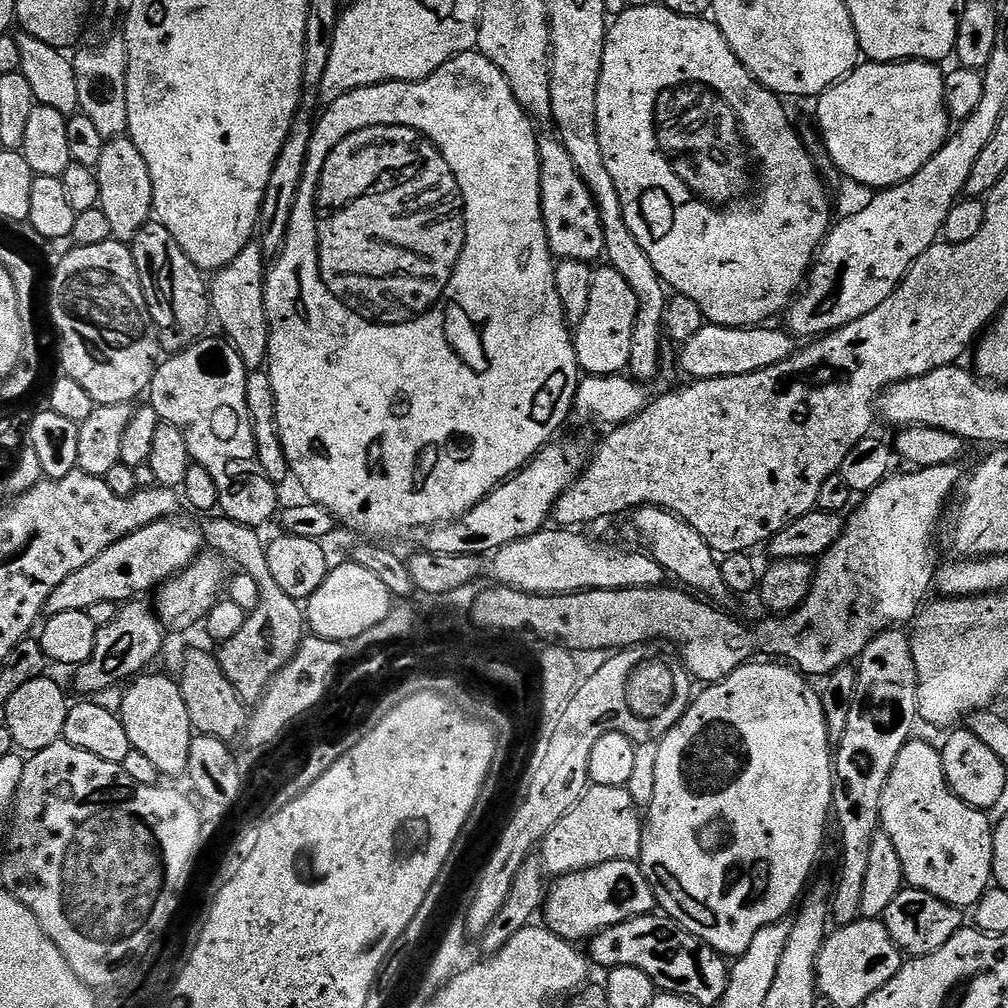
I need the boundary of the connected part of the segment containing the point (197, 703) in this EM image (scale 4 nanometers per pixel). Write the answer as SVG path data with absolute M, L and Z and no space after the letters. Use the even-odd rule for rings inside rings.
M196 648L193 652L188 652L184 656L184 665L180 668L180 676L178 675L178 683L182 690L182 702L186 702L186 714L190 714L190 722L193 729L201 736L213 736L219 740L235 741L234 738L240 731L245 731L246 725L250 720L250 712L243 700L234 690L234 686L230 686L230 682L226 678L226 674L222 674L222 666L219 659L215 655L212 656L202 649Z

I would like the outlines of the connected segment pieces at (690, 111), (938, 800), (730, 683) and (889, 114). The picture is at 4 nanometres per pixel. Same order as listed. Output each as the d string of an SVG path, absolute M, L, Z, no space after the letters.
M654 2L650 6L641 8L627 7L619 16L611 21L608 37L604 40L604 53L602 54L602 74L598 78L598 146L602 146L602 159L606 162L606 170L610 170L610 178L614 178L614 187L618 189L618 198L622 198L622 214L626 218L626 226L630 226L630 234L638 238L638 246L646 250L646 258L654 262L654 270L658 270L660 279L673 293L690 298L690 302L698 302L698 310L702 310L705 321L709 324L717 324L723 328L750 328L763 325L771 316L776 316L785 311L791 305L794 297L801 291L802 285L807 281L809 271L815 261L816 254L820 250L820 245L824 243L824 237L828 235L828 229L833 223L832 208L828 205L829 189L820 180L819 174L811 165L810 158L800 140L800 133L788 121L788 116L784 113L781 97L775 92L761 86L756 79L738 62L738 58L730 50L726 38L720 33L720 27L711 19L698 16L679 16L674 14L669 8L665 8L663 3Z
M913 738L906 746L902 746L902 754L898 754L898 762L894 762L894 770L890 770L890 778L886 782L886 790L882 790L882 810L880 822L882 830L894 842L894 850L898 850L898 858L902 858L904 879L909 885L926 894L934 894L942 902L961 910L975 909L976 903L982 899L993 883L992 879L992 833L993 821L987 820L985 813L979 808L972 808L962 798L952 793L952 787L946 782L944 763L940 757L941 749L924 740Z
M749 662L744 664L738 670L734 670L734 674L730 674L726 679L718 681L716 684L707 685L703 690L704 693L697 695L689 704L688 709L684 711L684 717L673 726L667 734L658 741L658 762L655 763L655 789L654 800L646 809L646 819L642 824L644 837L642 838L642 846L640 847L640 859L638 861L641 870L646 874L646 882L650 882L650 886L654 890L654 898L656 899L659 911L663 915L668 916L672 920L678 921L686 931L697 936L703 944L709 944L715 952L719 952L725 958L735 958L741 956L746 950L746 946L750 946L750 942L754 942L754 934L758 934L758 930L762 930L771 924L779 924L785 919L784 916L788 911L791 913L793 909L799 905L802 897L805 895L806 889L809 887L808 879L812 876L812 867L816 864L816 859L820 856L820 847L824 844L824 831L827 830L828 824L830 828L830 813L832 812L832 781L834 779L834 745L828 740L826 715L823 713L822 702L820 701L821 693L815 688L812 689L807 679L795 667L789 666L784 662L764 662L768 664L756 664L757 662Z
M905 60L894 64L861 63L837 84L821 92L816 104L815 127L824 140L834 165L849 181L871 190L893 188L906 182L938 154L950 135L950 117L944 105L941 65L927 60Z

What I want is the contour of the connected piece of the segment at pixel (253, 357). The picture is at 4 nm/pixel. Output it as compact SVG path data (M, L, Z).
M249 242L225 268L219 269L210 280L210 312L220 323L223 339L232 345L249 370L265 367L268 358L268 319L264 309L266 255L259 243Z

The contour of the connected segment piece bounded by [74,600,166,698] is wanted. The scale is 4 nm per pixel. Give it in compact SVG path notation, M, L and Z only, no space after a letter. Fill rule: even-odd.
M132 600L125 603L117 611L114 621L97 629L94 654L75 669L74 686L78 693L85 695L83 697L90 698L101 690L115 688L133 679L159 654L166 632L155 611L144 602Z

